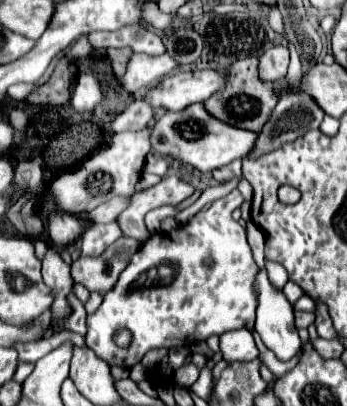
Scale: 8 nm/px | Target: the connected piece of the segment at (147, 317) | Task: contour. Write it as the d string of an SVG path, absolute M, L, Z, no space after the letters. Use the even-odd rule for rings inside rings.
M235 189L235 191L231 191L227 197L213 201L207 211L197 213L197 217L193 217L187 225L183 225L183 227L179 227L179 229L173 229L171 235L169 235L169 233L157 233L157 235L149 237L149 239L139 247L139 251L131 257L131 263L129 263L129 265L125 267L125 271L121 273L119 283L115 285L115 291L111 291L111 295L105 295L101 307L99 307L93 315L87 317L87 329L89 329L87 335L85 335L87 347L93 349L93 351L95 351L103 361L107 361L109 365L119 365L119 367L127 367L127 369L129 369L129 367L133 367L135 363L139 363L139 361L143 359L143 355L145 355L149 349L157 349L157 347L165 347L165 349L179 347L179 345L185 345L187 339L189 339L189 343L197 343L197 341L205 341L209 335L219 335L219 333L225 333L225 331L231 331L231 329L243 329L243 327L245 327L245 329L253 331L253 323L255 323L255 293L253 293L253 281L255 281L257 263L253 261L253 253L251 253L249 243L247 243L247 231L245 231L245 227L241 227L241 225L231 217L233 209L237 209L241 203L243 203L243 197L241 197L241 193ZM119 327L125 327L125 329L129 329L129 331L133 333L131 347L127 347L127 349L121 349L121 347L117 347L117 345L113 343L113 333L115 333L115 329L119 329Z

